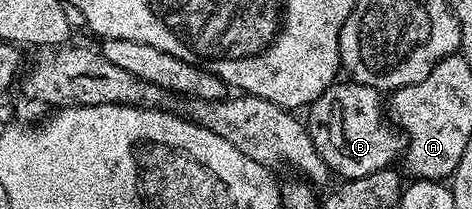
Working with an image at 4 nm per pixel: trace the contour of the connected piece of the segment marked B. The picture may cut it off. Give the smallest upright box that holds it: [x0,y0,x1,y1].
[306,83,402,181]

